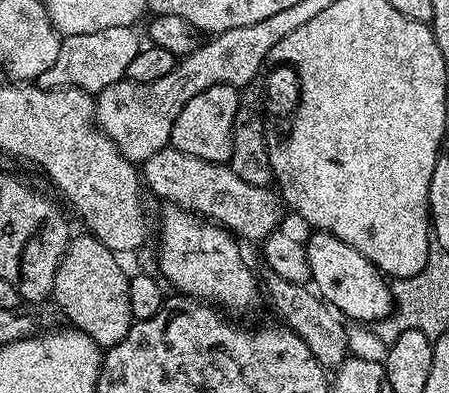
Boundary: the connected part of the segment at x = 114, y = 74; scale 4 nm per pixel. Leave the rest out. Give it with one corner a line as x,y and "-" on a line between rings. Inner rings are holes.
107,27
107,31
65,37
55,63
51,63
51,67
37,77
35,84
40,89
81,89
87,94
98,95
125,77
131,59
135,59
137,52
142,49
143,41
133,32
130,27

